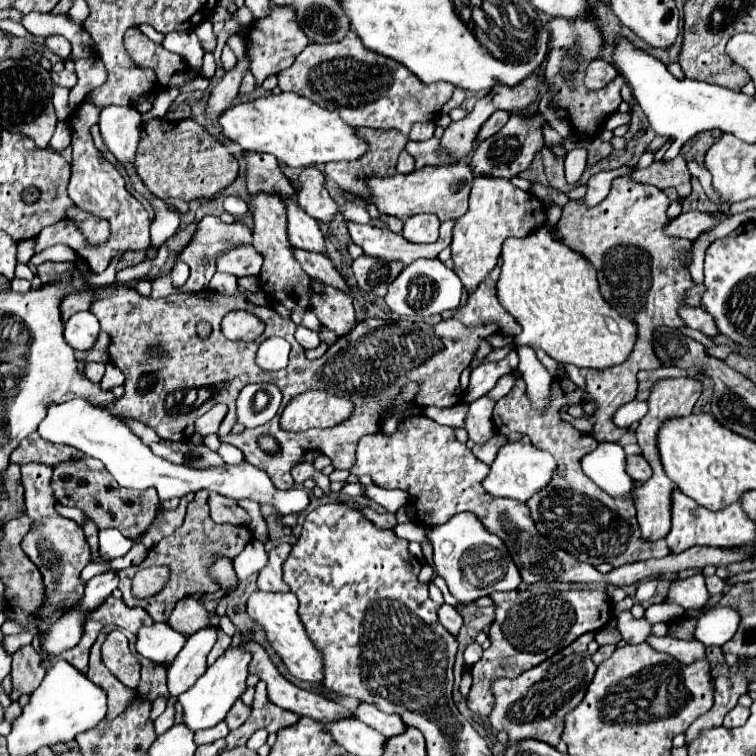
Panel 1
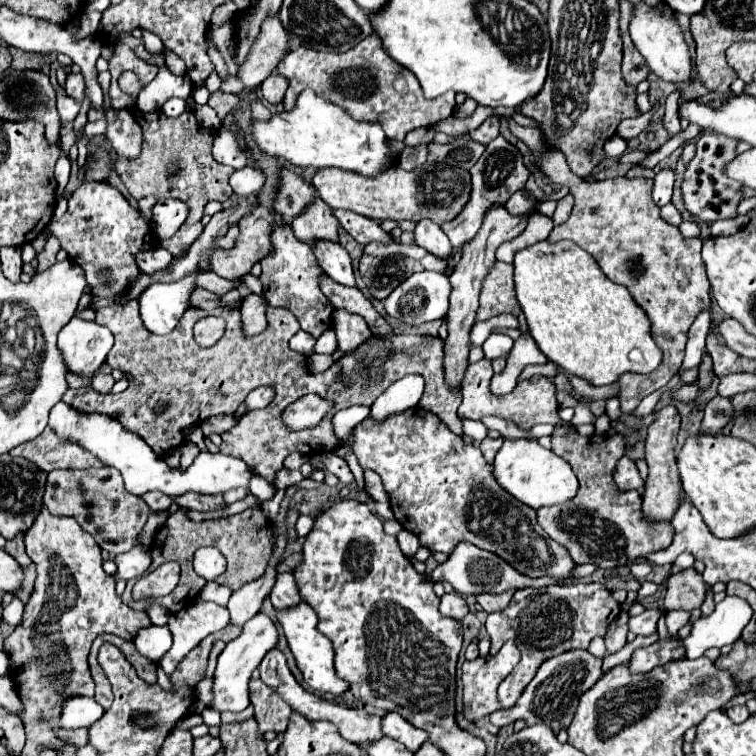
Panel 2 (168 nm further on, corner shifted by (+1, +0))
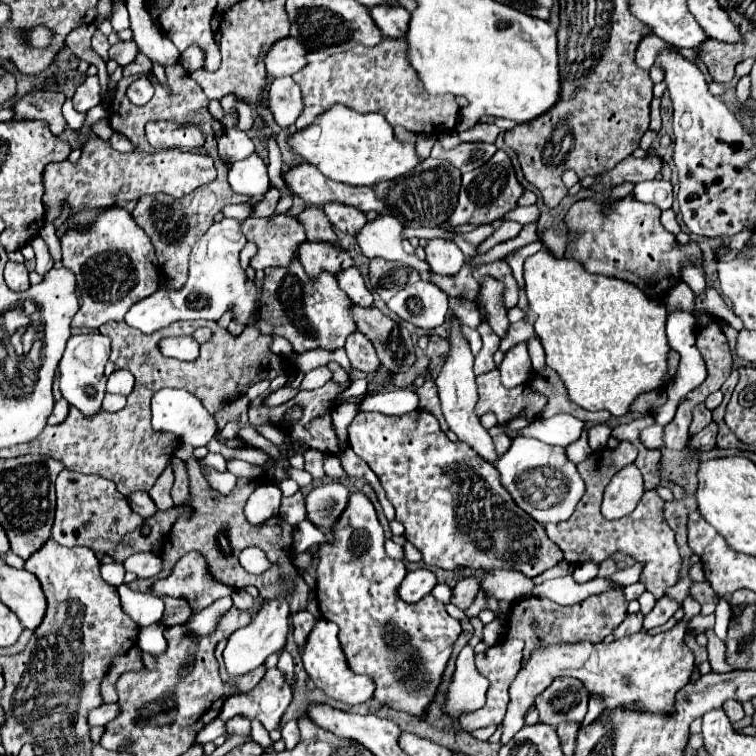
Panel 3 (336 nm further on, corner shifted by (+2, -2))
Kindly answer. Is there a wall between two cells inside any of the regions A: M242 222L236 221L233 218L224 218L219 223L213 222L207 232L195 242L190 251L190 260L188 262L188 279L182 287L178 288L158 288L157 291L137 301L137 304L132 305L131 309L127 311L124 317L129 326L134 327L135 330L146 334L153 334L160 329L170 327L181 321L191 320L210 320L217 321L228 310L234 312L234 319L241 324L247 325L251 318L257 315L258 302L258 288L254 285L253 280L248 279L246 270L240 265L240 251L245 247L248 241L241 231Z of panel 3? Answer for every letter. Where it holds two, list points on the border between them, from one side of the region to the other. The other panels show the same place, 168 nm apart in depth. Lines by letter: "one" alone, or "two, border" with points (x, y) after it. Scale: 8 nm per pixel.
A: one

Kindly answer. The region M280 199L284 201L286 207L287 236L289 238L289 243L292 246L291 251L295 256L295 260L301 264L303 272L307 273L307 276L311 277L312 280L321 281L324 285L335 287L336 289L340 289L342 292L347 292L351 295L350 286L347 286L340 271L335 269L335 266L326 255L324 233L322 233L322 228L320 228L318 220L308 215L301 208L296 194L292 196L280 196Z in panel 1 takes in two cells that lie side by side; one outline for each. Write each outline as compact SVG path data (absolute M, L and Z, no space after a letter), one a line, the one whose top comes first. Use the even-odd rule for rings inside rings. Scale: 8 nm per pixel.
M296 194L280 196L284 201L287 216L287 236L291 246L310 252L326 254L324 233L318 220L308 215L299 205Z
M292 246L291 251L295 256L295 260L301 264L303 272L307 273L307 276L311 277L312 280L321 281L324 285L335 287L351 295L350 286L347 286L342 274L335 269L326 254L310 252L297 246Z

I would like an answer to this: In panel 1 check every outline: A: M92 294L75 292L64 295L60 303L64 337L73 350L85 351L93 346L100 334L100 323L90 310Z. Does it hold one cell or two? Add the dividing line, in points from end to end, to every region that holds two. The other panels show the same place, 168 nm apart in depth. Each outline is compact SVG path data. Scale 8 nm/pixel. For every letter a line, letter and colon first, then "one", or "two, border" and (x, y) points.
A: two, border (89, 310), (78, 310), (63, 323)

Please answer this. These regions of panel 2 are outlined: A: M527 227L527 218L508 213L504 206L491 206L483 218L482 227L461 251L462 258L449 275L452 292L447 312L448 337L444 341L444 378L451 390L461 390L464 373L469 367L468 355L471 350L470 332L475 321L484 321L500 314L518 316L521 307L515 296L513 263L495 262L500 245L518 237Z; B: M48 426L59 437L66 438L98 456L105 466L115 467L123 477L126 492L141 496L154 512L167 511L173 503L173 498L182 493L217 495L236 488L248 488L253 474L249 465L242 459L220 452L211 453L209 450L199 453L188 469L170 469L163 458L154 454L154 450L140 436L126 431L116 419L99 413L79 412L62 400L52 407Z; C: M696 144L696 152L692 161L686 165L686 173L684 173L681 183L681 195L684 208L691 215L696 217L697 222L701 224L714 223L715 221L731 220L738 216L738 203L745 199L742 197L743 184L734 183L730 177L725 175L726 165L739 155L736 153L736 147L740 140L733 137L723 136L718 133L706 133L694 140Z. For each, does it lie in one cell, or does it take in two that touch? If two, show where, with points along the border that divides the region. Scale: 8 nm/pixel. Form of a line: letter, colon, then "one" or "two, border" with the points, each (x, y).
A: two, border (495, 262), (489, 267), (488, 272), (481, 281), (478, 305), (475, 312), (476, 320)
B: two, border (140, 495), (148, 491), (160, 491), (172, 498)
C: one

